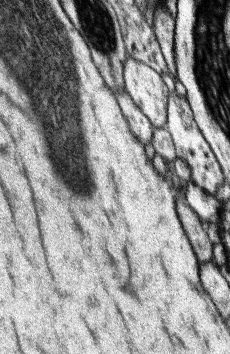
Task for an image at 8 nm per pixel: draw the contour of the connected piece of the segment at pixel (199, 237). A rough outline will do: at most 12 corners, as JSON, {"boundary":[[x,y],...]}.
{"boundary":[[176,195],[176,213],[200,265],[212,263],[206,223]]}

